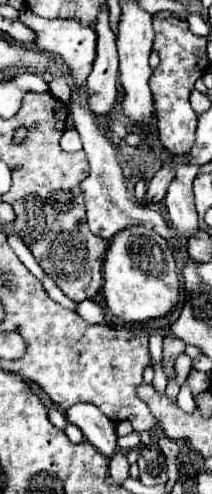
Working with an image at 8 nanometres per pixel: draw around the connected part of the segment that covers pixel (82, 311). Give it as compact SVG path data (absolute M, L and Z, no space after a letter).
M91 299L79 303L77 313L79 313L87 323L91 323L91 325L97 325L97 323L101 323L101 325L109 325L109 321L107 321L103 309L101 309L97 303L93 303Z

